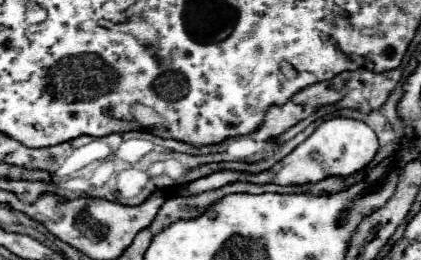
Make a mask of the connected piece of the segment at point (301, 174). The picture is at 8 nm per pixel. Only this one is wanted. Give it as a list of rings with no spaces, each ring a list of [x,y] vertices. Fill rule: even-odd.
[[[336,117],[336,119],[324,121],[302,145],[298,145],[290,155],[286,155],[282,161],[278,161],[270,171],[264,171],[260,175],[220,171],[220,173],[214,173],[210,177],[204,177],[204,179],[198,179],[194,183],[184,185],[182,187],[182,197],[194,197],[194,195],[200,195],[204,191],[220,189],[220,187],[224,187],[228,183],[236,183],[236,181],[254,183],[254,185],[276,183],[276,185],[288,187],[288,185],[306,185],[306,183],[324,181],[326,177],[354,175],[354,173],[362,171],[374,159],[376,151],[378,151],[378,139],[376,139],[374,131],[366,123],[354,121],[354,119]]]

